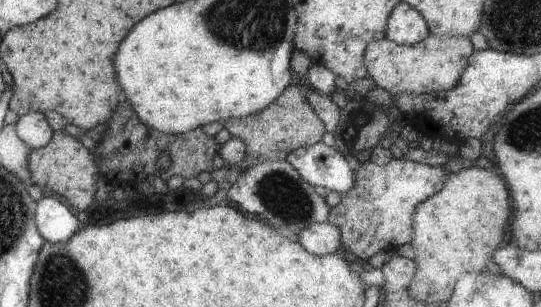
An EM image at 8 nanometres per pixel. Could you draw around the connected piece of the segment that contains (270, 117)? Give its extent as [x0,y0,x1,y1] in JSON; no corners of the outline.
[224,82,326,180]

